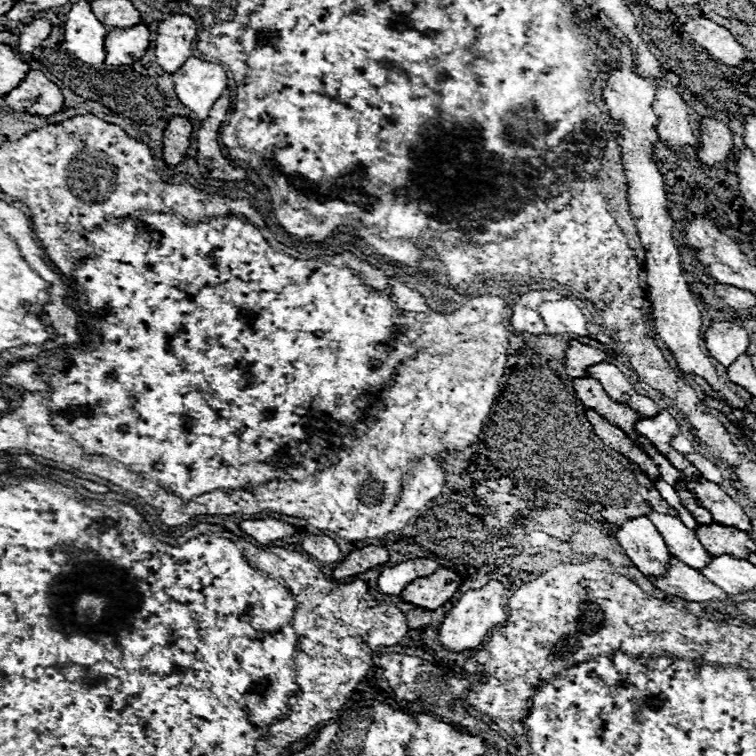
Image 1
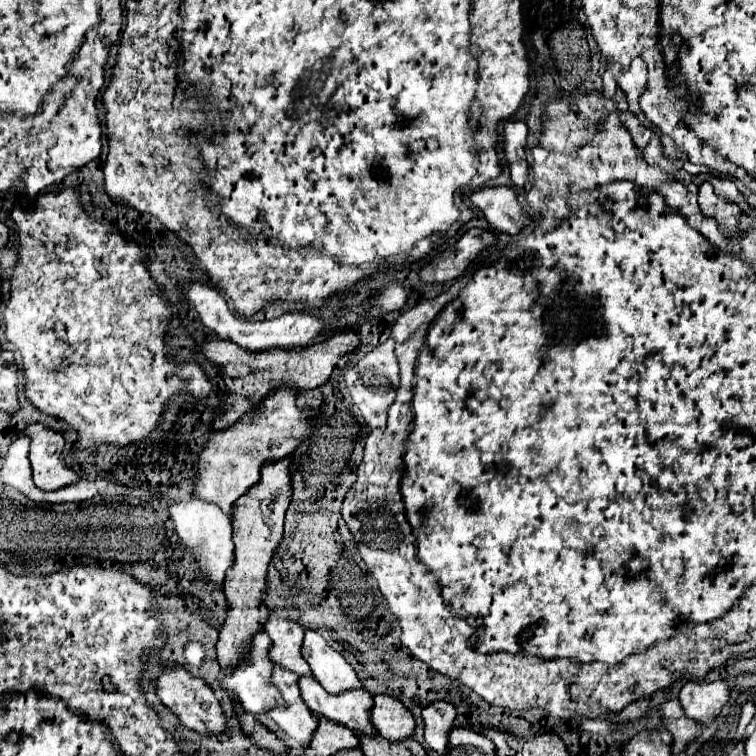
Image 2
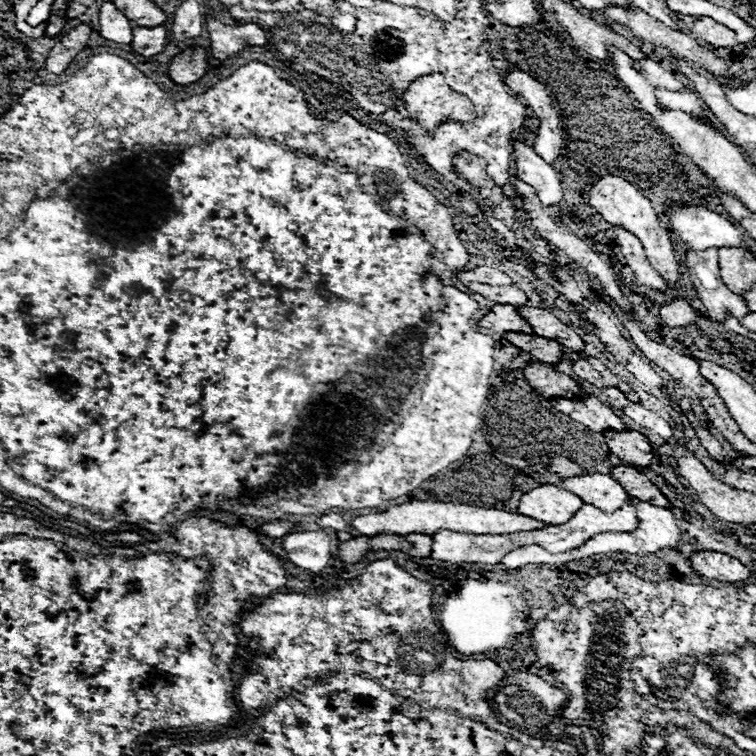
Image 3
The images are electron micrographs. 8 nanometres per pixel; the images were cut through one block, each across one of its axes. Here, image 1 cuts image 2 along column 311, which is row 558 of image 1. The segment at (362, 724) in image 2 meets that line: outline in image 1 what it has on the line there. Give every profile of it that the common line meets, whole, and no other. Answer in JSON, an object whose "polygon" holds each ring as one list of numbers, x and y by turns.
{"polygon":[[650,512,648,518,656,524,660,534,664,536,664,542,668,544,668,550,672,552,672,556,676,556,680,562,684,562,684,564,688,564,690,568,696,568,696,570,708,564,710,554,696,540,694,530,688,530,680,522,678,516]]}

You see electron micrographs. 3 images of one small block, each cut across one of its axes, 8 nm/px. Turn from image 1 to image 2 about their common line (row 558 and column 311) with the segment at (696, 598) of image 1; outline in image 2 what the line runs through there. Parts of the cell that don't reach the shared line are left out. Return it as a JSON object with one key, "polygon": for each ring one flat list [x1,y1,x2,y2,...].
{"polygon":[[270,614,264,630,272,638,270,658,274,664,284,664,284,668,290,668,290,672,296,672,298,676,312,676,308,662,300,656,304,630,298,624]]}

